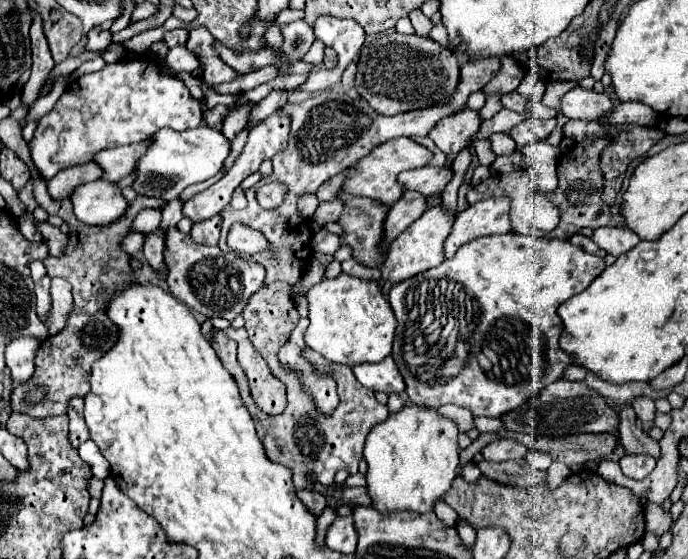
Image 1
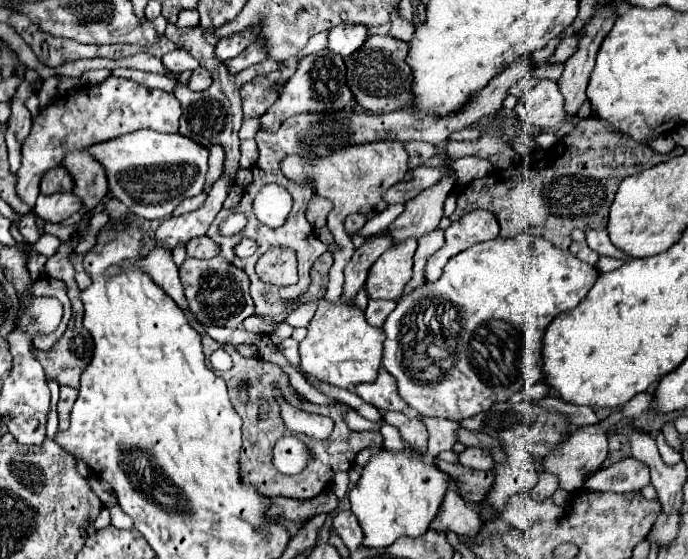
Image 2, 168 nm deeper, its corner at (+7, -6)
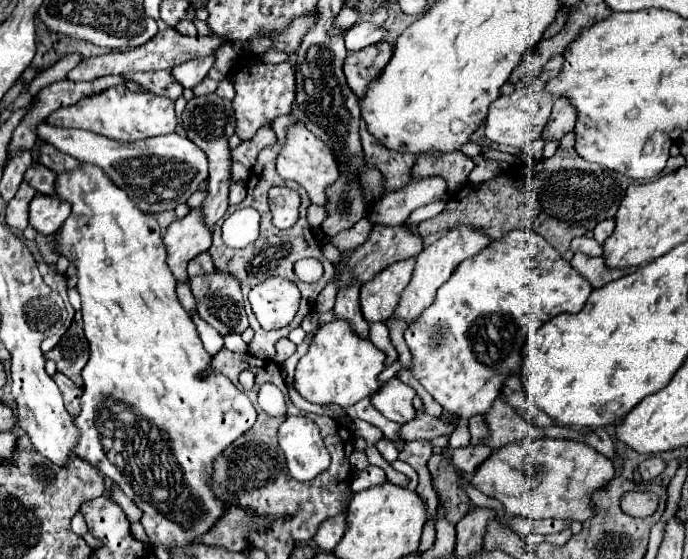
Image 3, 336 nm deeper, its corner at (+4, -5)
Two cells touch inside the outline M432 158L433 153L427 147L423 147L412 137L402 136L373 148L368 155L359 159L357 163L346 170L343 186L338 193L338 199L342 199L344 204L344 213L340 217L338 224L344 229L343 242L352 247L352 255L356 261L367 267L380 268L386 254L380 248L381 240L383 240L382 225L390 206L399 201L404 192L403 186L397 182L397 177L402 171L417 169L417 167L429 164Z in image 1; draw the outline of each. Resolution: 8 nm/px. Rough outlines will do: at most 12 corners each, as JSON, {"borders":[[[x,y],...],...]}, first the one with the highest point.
{"borders":[[[412,137],[373,148],[346,170],[341,190],[392,206],[402,171],[433,153]],[[342,190],[338,221],[356,261],[380,268],[390,206]]]}

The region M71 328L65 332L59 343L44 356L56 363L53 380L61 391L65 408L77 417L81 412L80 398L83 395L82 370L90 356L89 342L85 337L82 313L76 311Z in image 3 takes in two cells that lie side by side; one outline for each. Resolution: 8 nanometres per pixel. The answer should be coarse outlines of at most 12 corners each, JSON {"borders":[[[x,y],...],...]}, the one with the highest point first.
{"borders":[[[80,311],[44,356],[83,387],[90,349]],[[55,372],[53,380],[61,391],[67,412],[77,417],[84,390]]]}

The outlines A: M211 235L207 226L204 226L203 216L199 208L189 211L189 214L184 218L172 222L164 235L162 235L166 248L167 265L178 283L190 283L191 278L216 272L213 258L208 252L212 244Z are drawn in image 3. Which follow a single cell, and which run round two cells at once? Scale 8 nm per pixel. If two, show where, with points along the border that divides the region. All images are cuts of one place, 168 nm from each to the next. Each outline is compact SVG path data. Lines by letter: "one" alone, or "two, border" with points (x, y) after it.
A: two, border (207, 251), (198, 253), (187, 264), (189, 279)

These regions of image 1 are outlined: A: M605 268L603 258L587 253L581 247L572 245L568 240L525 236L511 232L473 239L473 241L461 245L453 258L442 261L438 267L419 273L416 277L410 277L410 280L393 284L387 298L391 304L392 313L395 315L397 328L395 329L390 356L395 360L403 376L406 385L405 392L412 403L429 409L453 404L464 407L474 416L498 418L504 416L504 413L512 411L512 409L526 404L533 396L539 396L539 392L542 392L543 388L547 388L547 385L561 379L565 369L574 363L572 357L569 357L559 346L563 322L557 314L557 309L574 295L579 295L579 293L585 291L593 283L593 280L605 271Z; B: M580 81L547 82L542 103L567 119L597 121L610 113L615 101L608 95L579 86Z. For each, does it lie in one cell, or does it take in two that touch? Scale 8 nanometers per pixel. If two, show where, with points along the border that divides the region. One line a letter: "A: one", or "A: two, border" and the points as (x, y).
A: one
B: two, border (578, 86), (570, 88), (565, 92), (556, 108)

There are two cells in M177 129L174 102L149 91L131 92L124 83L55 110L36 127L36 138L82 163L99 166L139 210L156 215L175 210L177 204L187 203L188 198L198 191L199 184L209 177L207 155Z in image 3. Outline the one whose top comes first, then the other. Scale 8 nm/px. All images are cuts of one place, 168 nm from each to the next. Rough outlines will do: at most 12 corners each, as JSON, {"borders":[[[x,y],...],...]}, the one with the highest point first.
{"borders":[[[112,86],[52,112],[51,126],[124,143],[178,129],[174,102]],[[43,121],[36,138],[99,166],[139,210],[187,203],[207,155],[178,131],[124,143]]]}

